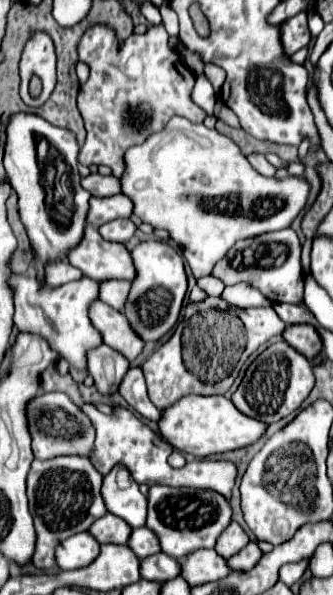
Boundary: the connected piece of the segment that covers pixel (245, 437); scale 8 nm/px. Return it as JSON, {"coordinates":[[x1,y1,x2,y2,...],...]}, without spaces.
{"coordinates":[[185,395,179,401,175,401,175,405,161,411,161,419,157,425,163,441,167,441,177,451,189,453,193,457,207,457,211,453,223,453,251,445,263,435,267,427,265,423,243,415,223,395,213,395,213,397]]}

